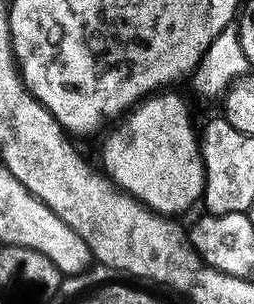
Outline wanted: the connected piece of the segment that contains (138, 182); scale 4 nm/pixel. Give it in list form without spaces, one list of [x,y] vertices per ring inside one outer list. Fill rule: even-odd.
[[[159,93],[148,101],[140,100],[131,114],[112,131],[103,145],[103,165],[106,176],[123,192],[142,201],[148,208],[164,215],[179,215],[203,196],[203,154],[197,129],[191,126],[191,113],[175,93]]]

